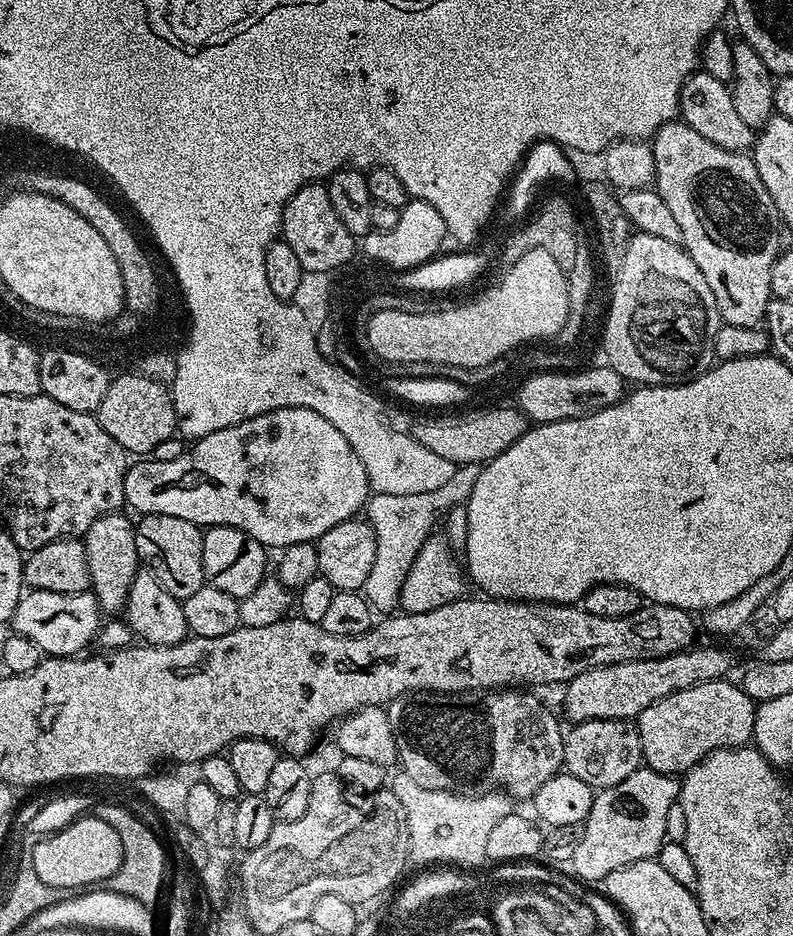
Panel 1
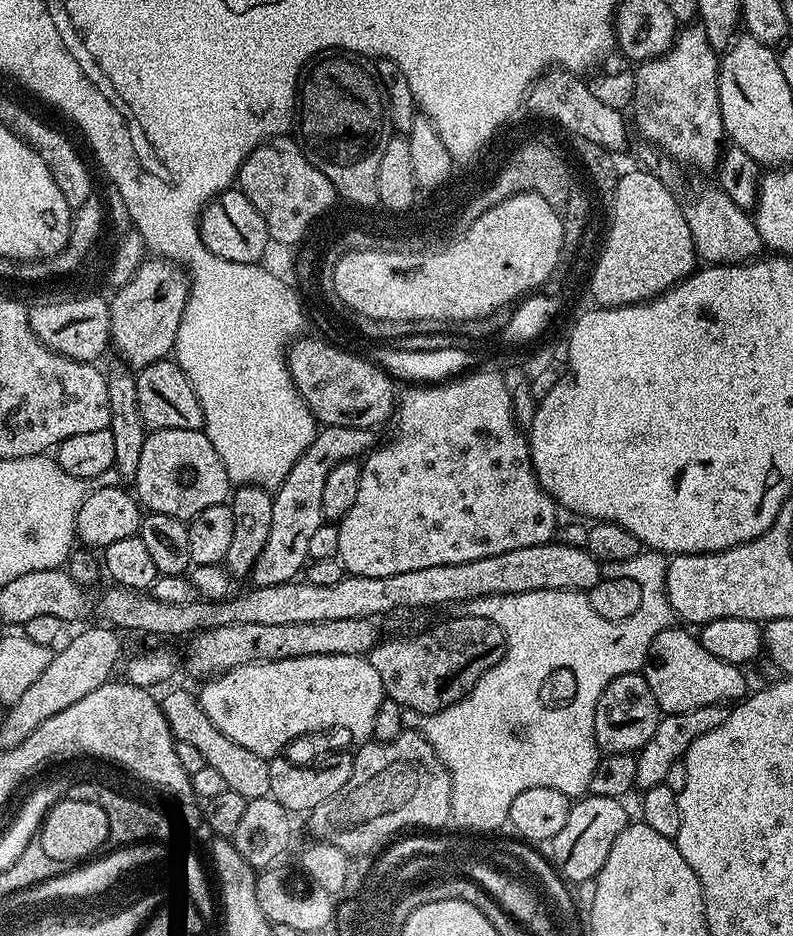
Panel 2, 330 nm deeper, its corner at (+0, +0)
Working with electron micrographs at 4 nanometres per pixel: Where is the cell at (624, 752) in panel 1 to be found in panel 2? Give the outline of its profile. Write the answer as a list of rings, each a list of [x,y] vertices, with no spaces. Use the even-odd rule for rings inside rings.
[[[627,672],[615,676],[602,690],[594,714],[594,738],[601,753],[629,754],[640,751],[650,740],[662,713],[646,678],[640,672]]]

